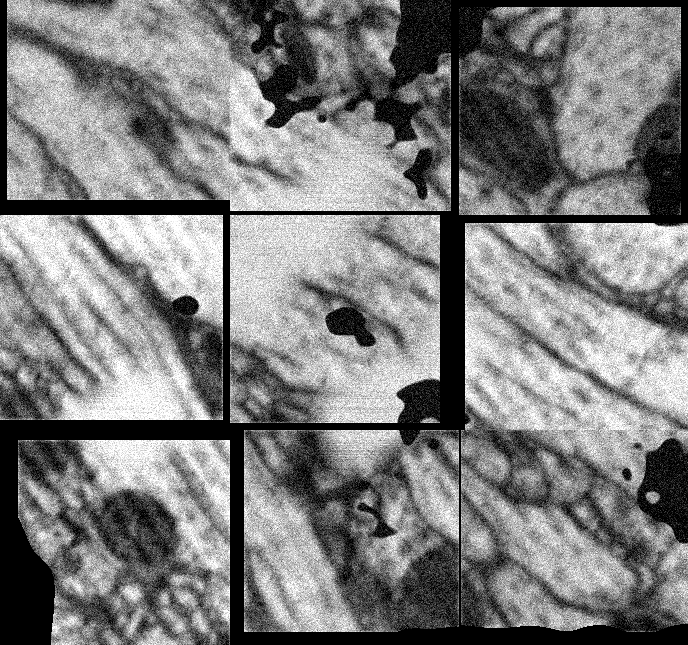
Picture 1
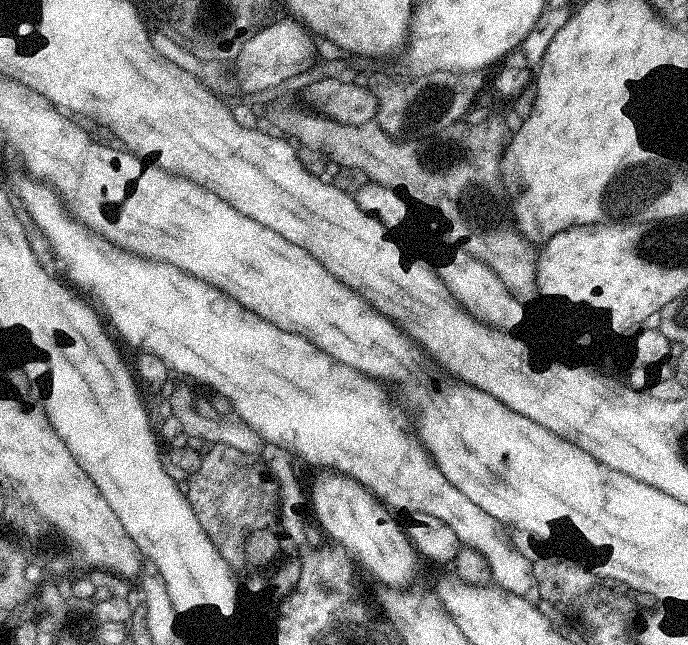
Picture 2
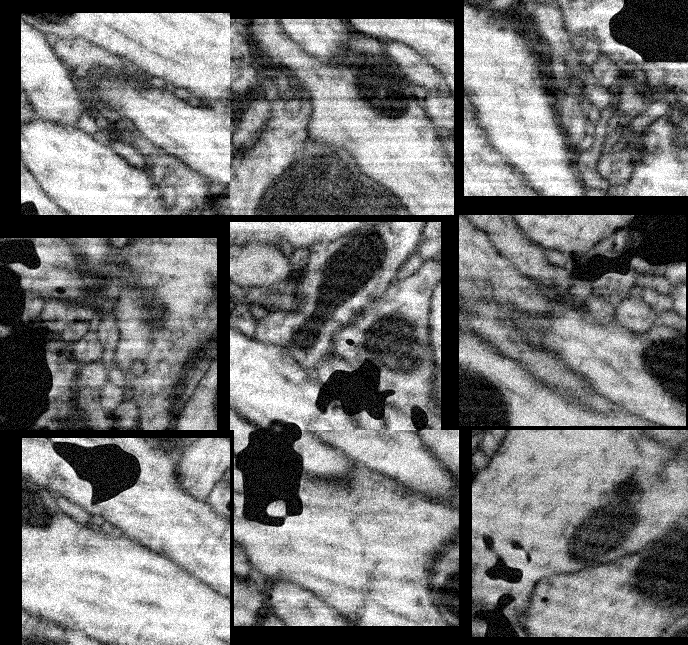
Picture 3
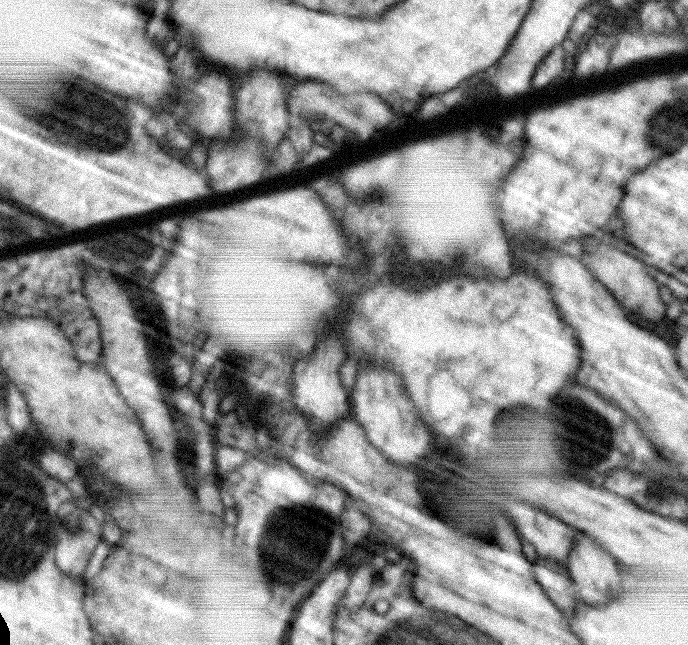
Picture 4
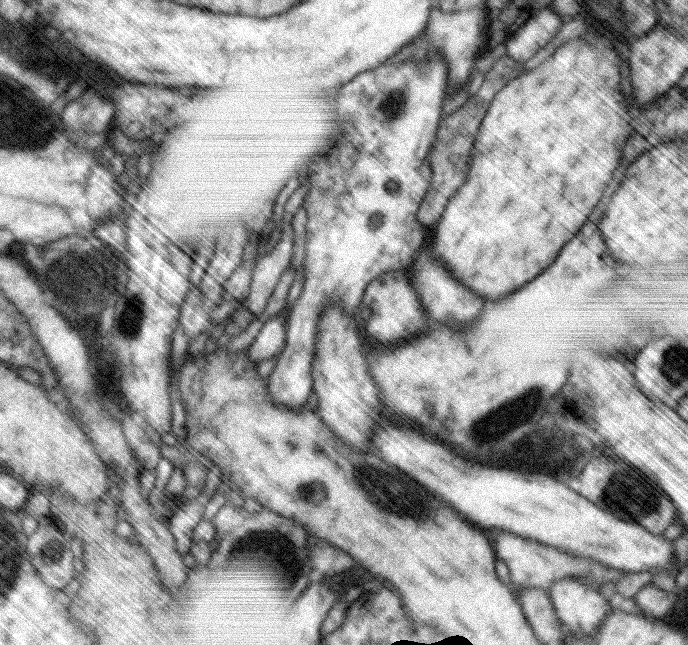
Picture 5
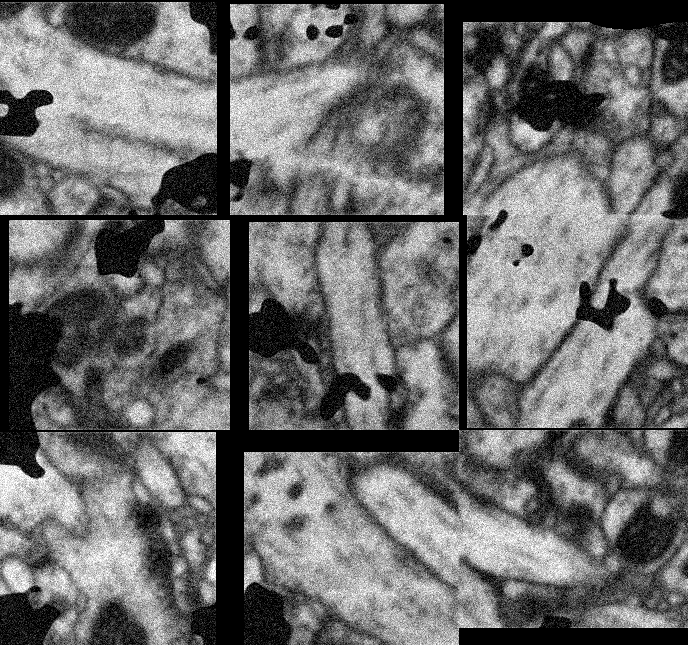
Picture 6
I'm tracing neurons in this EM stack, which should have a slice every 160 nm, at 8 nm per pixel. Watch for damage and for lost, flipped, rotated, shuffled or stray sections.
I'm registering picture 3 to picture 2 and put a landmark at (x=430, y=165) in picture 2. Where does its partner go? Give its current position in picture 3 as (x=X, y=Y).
(x=371, y=315)

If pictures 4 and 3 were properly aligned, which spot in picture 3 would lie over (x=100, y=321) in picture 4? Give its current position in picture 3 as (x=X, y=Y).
(x=471, y=69)

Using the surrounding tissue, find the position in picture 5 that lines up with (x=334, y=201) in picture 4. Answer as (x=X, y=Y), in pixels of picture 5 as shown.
(x=292, y=243)

